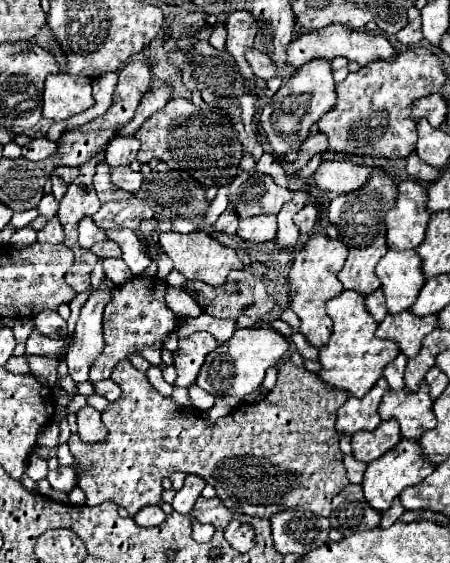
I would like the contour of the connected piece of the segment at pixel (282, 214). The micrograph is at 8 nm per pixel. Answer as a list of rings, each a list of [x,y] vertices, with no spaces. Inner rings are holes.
[[[294,192],[294,198],[282,206],[282,210],[278,212],[278,248],[282,250],[292,250],[298,242],[300,230],[296,228],[296,224],[292,222],[292,216],[308,202],[308,194],[306,192]]]

